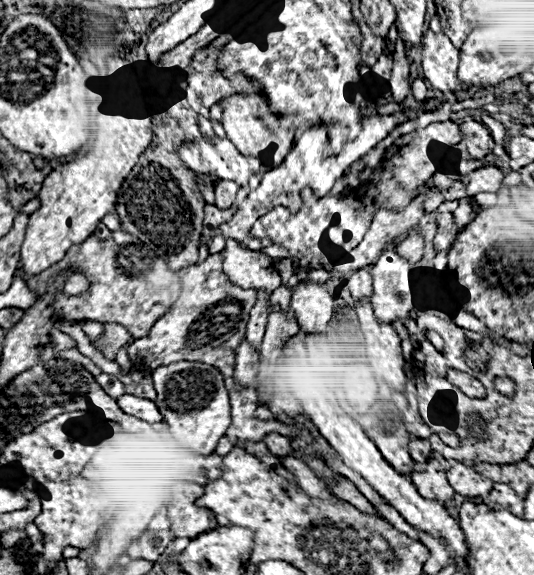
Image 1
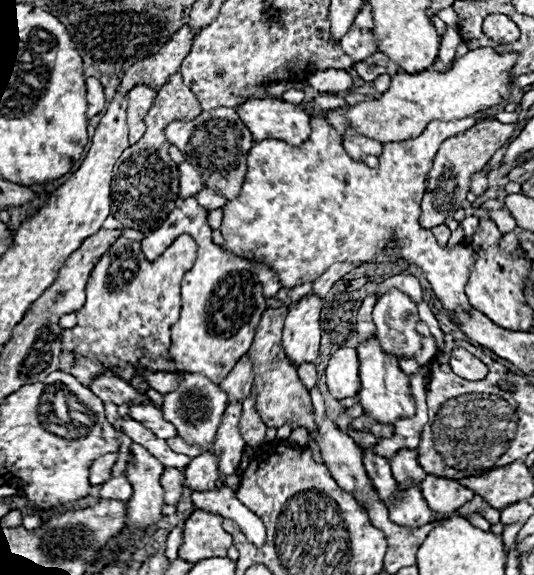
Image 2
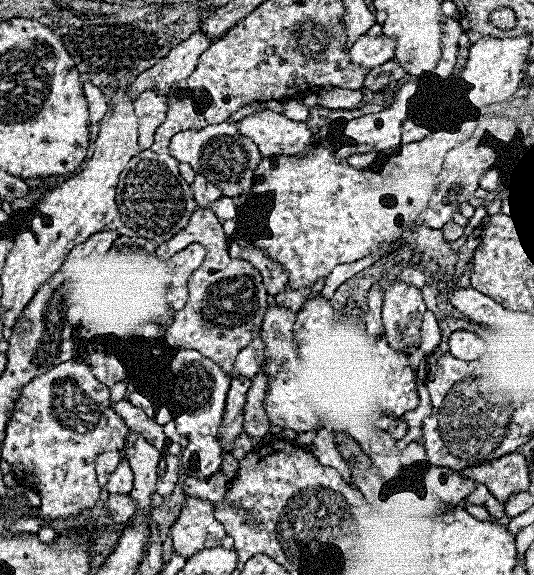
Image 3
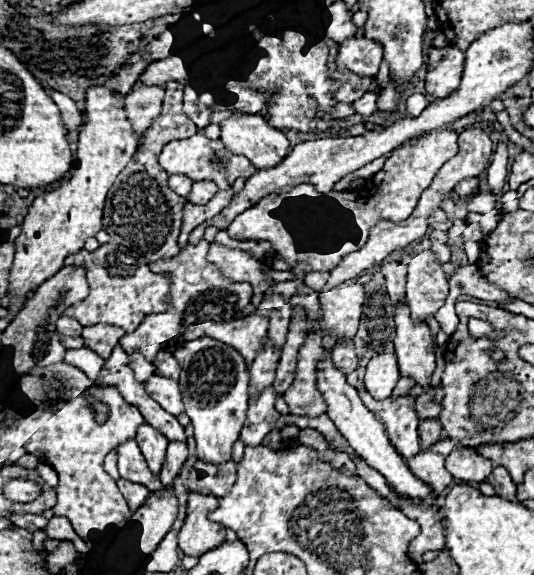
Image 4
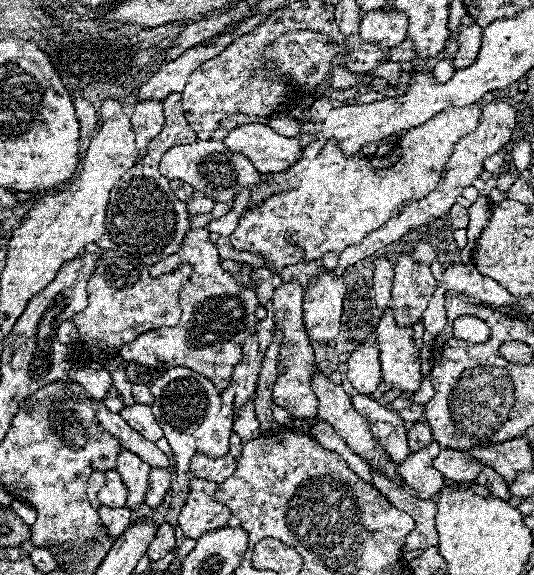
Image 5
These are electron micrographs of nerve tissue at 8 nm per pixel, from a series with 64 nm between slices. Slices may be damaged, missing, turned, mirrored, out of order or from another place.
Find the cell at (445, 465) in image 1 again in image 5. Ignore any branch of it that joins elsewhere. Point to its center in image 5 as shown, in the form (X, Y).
(418, 470)

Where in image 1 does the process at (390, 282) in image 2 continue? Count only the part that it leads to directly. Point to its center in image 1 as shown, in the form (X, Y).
(412, 248)

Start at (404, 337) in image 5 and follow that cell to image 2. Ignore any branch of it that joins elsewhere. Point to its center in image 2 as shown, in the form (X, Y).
(386, 393)

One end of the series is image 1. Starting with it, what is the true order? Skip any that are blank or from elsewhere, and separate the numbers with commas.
1, 4, 5, 3, 2

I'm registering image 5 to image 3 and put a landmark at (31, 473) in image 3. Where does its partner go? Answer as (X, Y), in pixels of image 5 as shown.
(24, 489)

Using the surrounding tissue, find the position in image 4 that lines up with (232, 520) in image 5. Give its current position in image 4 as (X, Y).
(232, 539)

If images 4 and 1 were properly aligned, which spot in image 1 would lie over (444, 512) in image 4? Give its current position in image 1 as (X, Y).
(456, 531)

